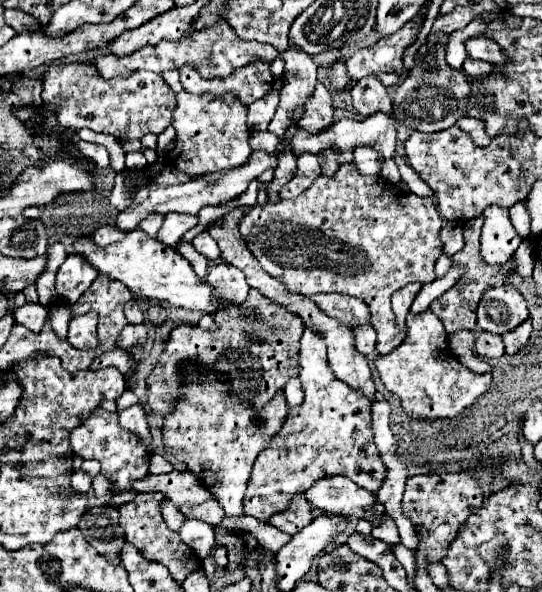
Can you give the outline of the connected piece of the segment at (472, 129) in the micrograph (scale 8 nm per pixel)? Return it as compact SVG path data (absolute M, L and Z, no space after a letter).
M460 118L458 122L456 122L456 126L460 128L460 130L464 130L470 138L472 138L472 142L476 144L476 146L480 146L480 148L484 148L484 146L488 146L490 144L490 140L486 138L486 134L484 134L484 126L480 126L480 122L476 122L476 118Z

